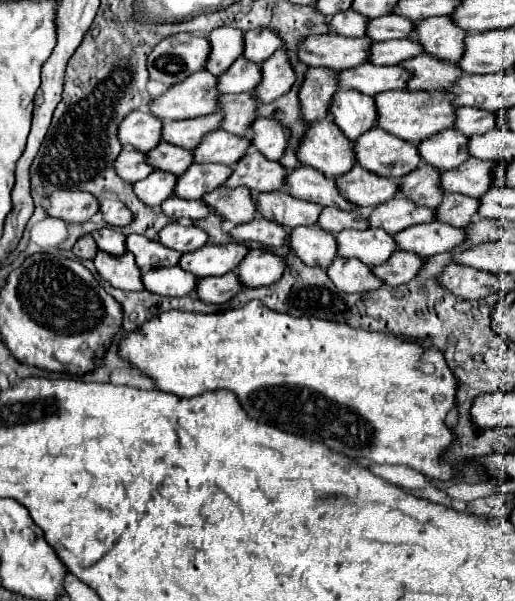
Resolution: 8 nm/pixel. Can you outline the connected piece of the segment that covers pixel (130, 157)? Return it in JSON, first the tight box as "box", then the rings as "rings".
{"box":[115,147,155,183],"rings":[[[129,147],[121,151],[121,157],[117,159],[115,169],[117,169],[117,175],[129,183],[137,183],[155,171],[155,167],[147,161],[145,153],[137,149],[129,149]]]}

